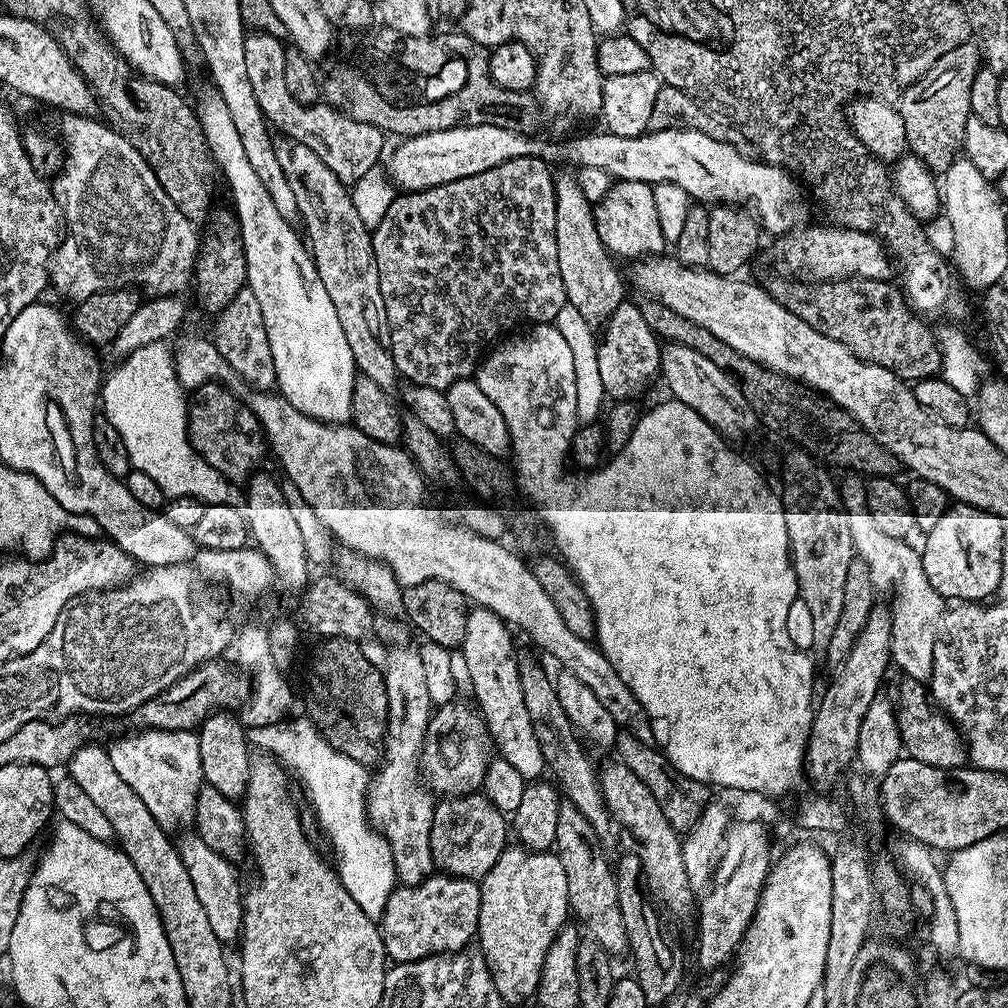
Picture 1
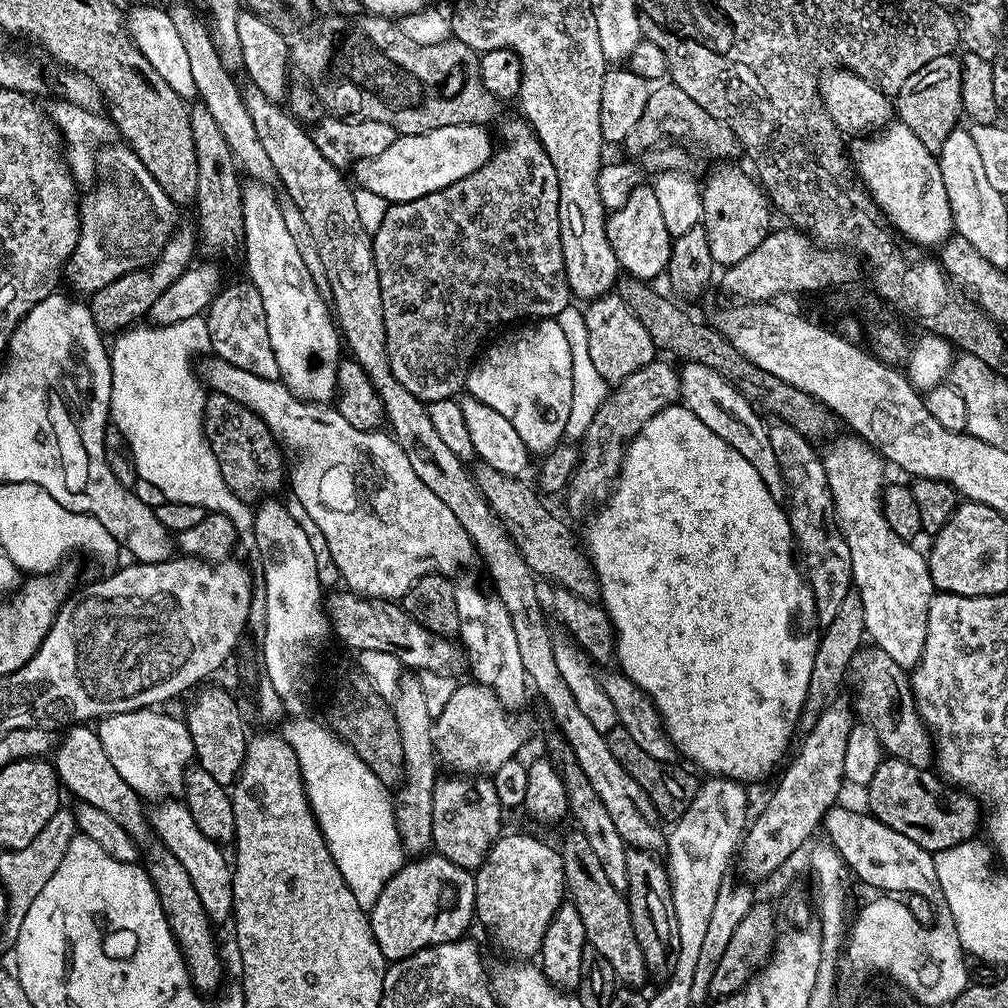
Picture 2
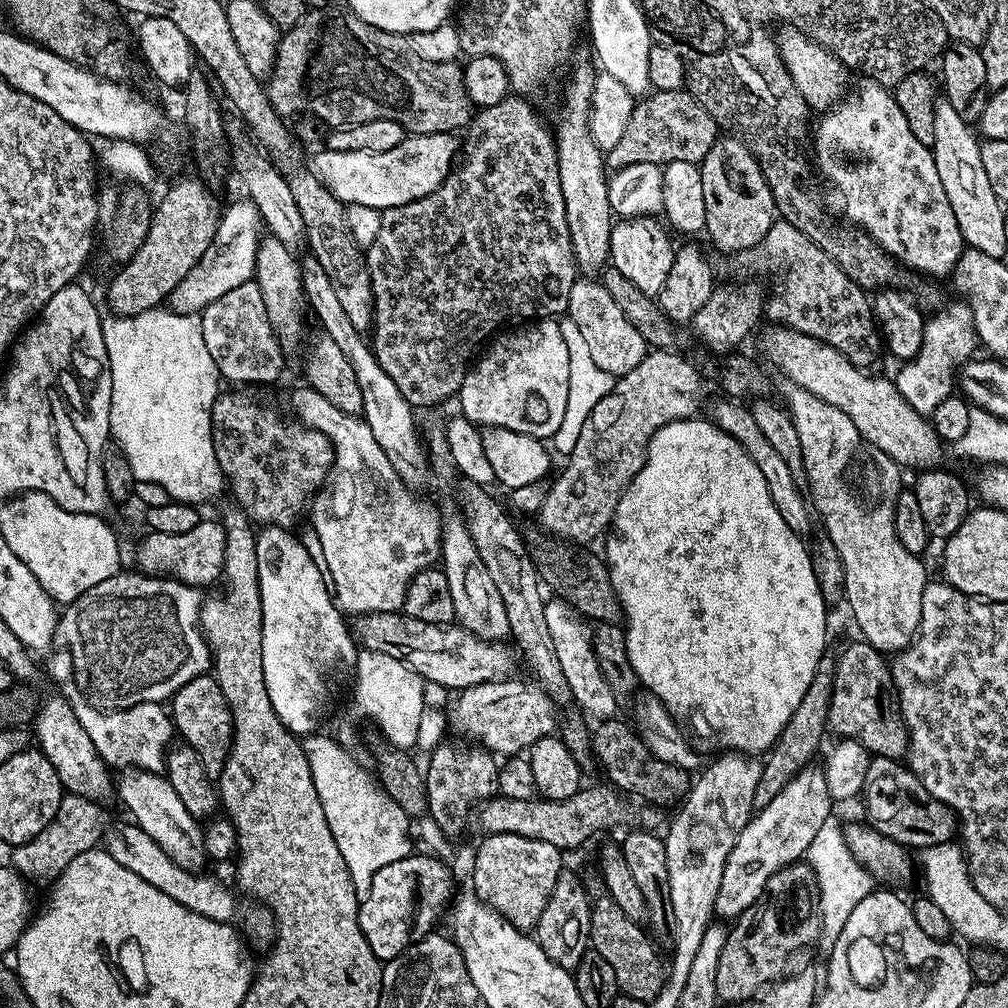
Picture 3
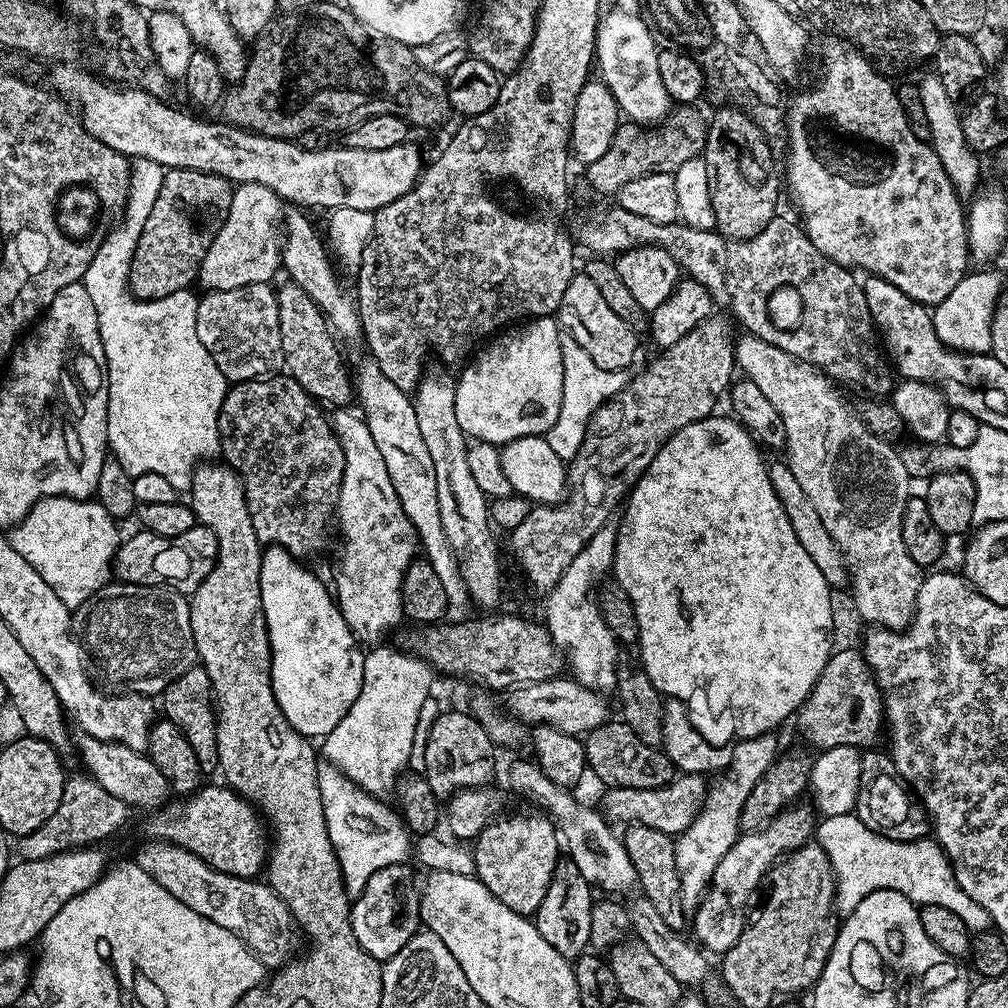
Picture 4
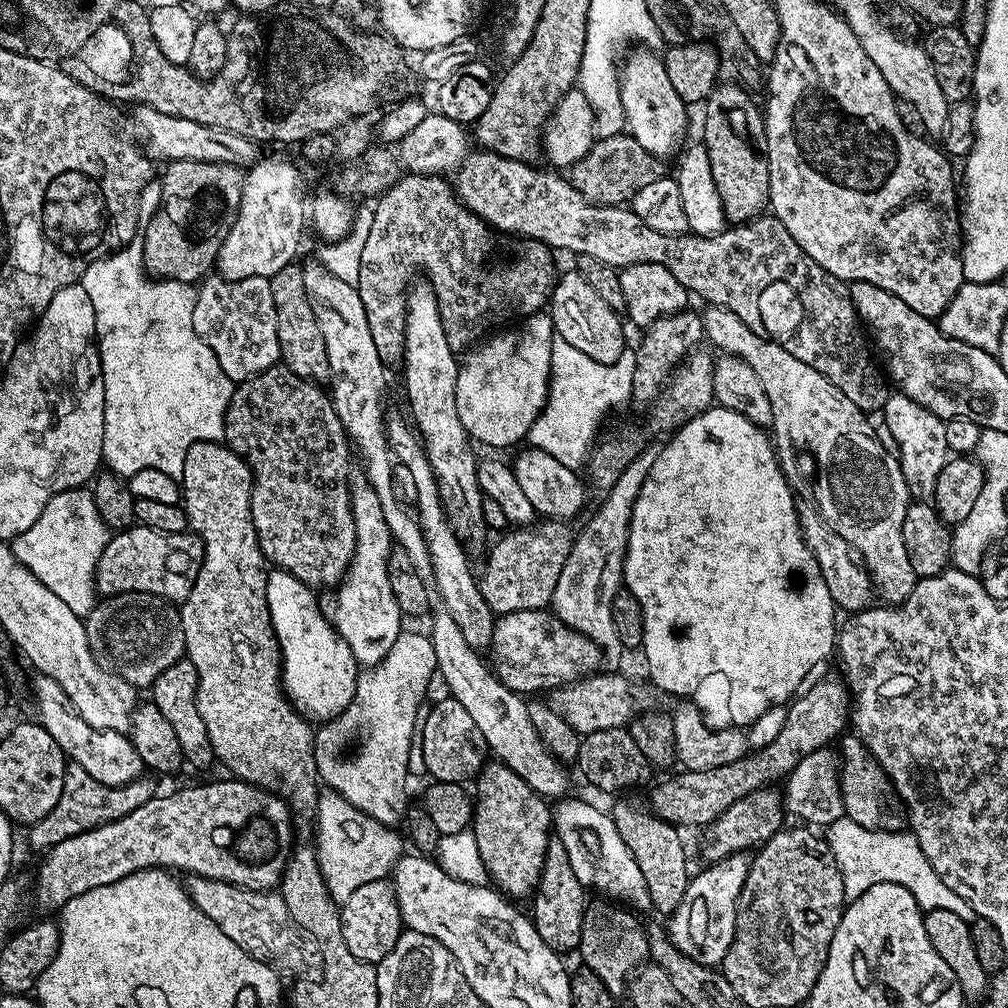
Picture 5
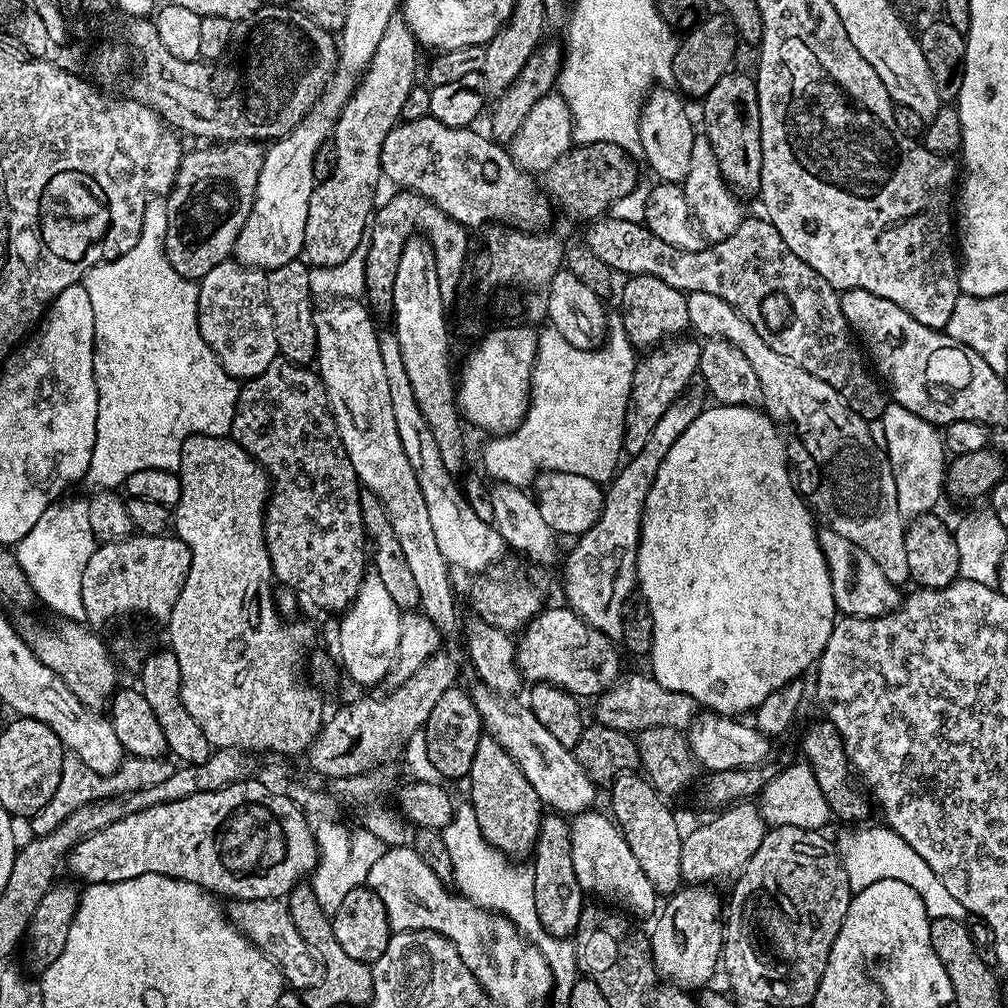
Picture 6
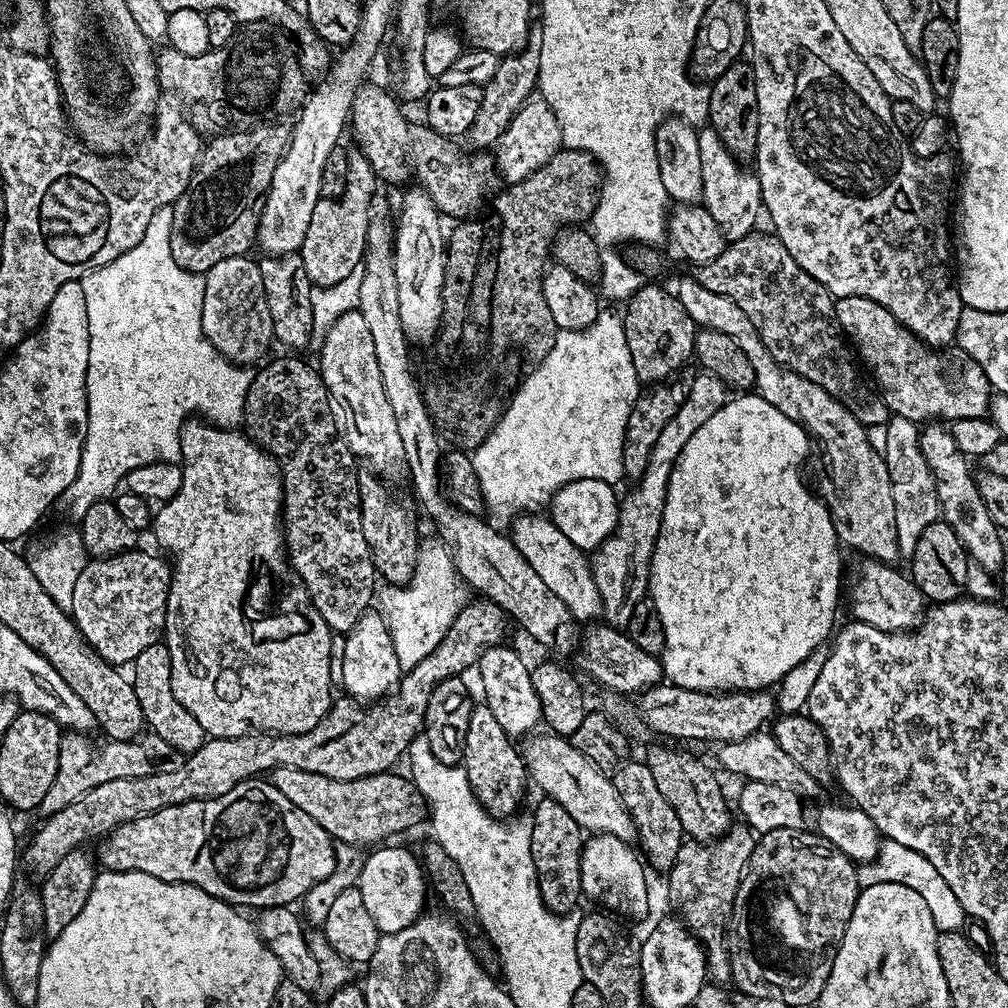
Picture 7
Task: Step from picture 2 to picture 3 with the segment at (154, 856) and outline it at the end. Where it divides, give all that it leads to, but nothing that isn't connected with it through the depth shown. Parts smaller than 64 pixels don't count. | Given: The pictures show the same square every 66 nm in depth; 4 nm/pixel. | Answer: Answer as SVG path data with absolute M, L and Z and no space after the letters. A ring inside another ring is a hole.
M52 696L44 705L35 713L36 716L36 736L34 732L34 740L38 743L39 751L44 753L46 758L50 758L50 766L54 766L54 770L60 779L60 786L65 793L81 796L87 800L97 802L105 802L104 800L113 799L114 796L114 776L111 776L109 765L105 764L104 759L98 754L98 750L94 750L94 742L90 742L90 738L86 735L86 730L82 730L82 722L78 722L78 718L74 714L71 703L67 699L63 700L60 696Z

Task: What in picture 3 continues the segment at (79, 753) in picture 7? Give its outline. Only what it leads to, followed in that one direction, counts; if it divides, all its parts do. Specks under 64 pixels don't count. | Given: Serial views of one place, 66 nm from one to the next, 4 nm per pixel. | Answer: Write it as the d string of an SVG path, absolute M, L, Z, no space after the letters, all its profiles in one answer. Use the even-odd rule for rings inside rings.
M66 794L60 799L54 818L34 838L24 844L17 844L11 849L11 867L21 876L32 880L48 880L59 877L74 862L76 856L82 856L101 843L106 821L103 808L97 801L81 796Z

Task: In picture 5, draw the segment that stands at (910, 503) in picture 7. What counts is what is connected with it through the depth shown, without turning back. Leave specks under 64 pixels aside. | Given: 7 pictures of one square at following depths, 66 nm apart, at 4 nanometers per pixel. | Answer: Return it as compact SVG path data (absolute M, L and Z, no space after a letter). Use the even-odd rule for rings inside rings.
M896 390L889 395L884 403L882 417L888 432L892 435L891 443L900 462L900 469L908 487L909 497L924 502L934 494L934 482L938 482L938 474L942 474L942 466L950 458L946 446L946 430L942 426L924 428L926 411L903 392ZM896 443L896 445L894 444Z

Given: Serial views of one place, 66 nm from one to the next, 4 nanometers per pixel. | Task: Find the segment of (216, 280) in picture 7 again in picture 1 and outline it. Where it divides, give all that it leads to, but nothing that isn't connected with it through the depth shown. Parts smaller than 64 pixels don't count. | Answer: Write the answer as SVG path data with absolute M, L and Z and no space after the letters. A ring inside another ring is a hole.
M247 286L234 294L234 298L215 317L216 336L214 343L218 354L234 366L246 383L261 390L276 388L276 375L274 374L274 358L270 355L270 340L266 338L266 326L262 322L262 308L258 306L258 298L254 298Z

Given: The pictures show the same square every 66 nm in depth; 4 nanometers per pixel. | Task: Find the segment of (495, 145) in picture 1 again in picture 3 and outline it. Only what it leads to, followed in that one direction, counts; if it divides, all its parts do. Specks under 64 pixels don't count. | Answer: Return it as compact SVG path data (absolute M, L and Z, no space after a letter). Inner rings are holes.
M451 132L425 136L408 134L402 142L398 142L398 146L394 146L394 150L320 150L315 153L317 156L312 160L310 172L345 206L358 204L381 210L406 206L406 202L414 202L433 192L452 172L458 160L456 138Z

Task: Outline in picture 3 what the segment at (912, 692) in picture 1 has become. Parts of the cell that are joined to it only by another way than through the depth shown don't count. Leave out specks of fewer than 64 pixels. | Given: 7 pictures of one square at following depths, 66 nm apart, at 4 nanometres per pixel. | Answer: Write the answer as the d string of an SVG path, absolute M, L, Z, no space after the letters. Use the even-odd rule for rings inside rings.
M867 642L852 644L841 656L835 657L836 673L830 698L827 727L837 732L836 736L854 739L861 743L873 757L885 756L891 760L903 761L908 754L908 728L900 713L900 702L892 683L892 670L885 653L879 652Z

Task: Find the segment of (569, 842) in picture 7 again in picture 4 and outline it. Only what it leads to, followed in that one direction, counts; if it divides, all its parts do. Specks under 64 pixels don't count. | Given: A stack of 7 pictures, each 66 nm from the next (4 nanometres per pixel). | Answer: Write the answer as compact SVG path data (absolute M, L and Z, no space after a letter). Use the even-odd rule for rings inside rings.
M570 858L557 860L554 874L550 878L550 886L546 886L546 898L542 898L542 906L534 914L534 923L538 934L558 950L558 954L567 960L575 961L576 957L585 955L586 949L591 945L590 914L594 903L593 885L582 878L582 870Z

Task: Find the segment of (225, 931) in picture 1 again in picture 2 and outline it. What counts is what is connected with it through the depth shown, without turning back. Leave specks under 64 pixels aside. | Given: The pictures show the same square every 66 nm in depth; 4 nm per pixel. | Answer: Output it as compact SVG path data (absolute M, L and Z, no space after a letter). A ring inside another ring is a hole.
M176 798L151 805L150 827L156 839L182 862L186 874L190 874L190 882L194 882L194 890L208 919L213 922L229 919L232 916L232 869L229 857L228 860L224 857L225 849L198 830L186 804Z

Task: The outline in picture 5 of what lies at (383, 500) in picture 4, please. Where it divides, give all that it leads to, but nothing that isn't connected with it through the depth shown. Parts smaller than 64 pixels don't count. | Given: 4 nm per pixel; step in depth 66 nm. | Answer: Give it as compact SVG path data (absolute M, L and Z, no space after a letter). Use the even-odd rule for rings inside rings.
M363 474L356 475L353 475L350 480L356 545L348 572L340 581L338 591L335 593L337 596L334 627L337 634L350 646L358 664L373 666L386 658L386 654L401 634L402 613L394 598L394 590L390 586L388 577L394 539L382 514L382 502L368 483L368 477Z

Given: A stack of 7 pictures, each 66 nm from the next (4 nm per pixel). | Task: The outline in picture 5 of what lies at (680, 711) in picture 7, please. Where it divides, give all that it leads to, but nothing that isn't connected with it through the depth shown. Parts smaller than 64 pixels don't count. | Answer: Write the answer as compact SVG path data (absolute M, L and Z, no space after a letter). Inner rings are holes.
M608 670L605 676L593 674L583 680L576 680L573 684L565 684L563 688L554 688L550 692L550 703L556 712L581 737L594 734L598 730L611 728L627 728L637 714L645 711L652 700L652 696L640 684L619 676L616 670Z

